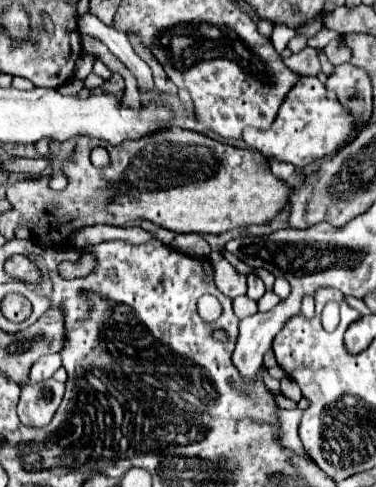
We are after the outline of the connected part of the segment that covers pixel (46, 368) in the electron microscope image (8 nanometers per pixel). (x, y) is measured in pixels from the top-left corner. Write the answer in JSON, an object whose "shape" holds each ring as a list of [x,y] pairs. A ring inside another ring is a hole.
{"shape":[[[47,354],[35,362],[29,374],[29,382],[43,382],[55,374],[55,370],[61,366],[61,356],[59,354]]]}

